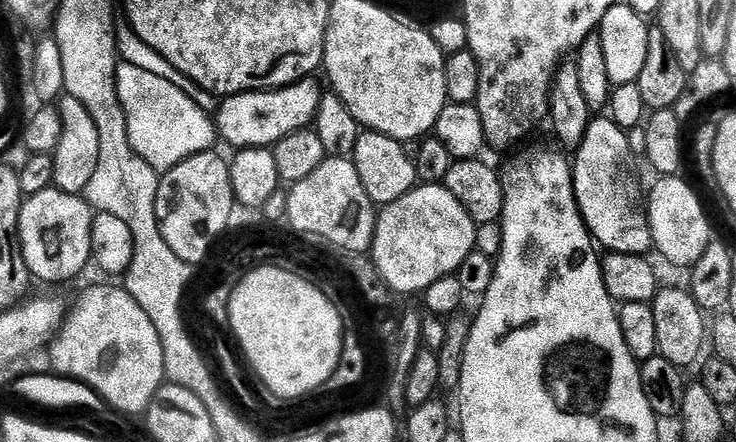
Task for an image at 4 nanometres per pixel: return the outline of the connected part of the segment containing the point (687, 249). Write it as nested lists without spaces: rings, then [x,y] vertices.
[[[665,176],[657,179],[652,193],[646,196],[648,225],[652,231],[652,242],[655,251],[661,252],[672,264],[684,270],[691,269],[693,264],[706,254],[706,246],[714,239],[712,224],[704,213],[704,204],[700,196],[680,176]]]

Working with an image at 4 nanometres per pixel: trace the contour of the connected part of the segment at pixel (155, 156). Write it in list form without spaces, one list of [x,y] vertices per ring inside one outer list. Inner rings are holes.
[[[120,62],[116,66],[116,85],[122,110],[126,114],[126,130],[130,134],[130,146],[158,173],[169,172],[178,162],[194,154],[213,151],[218,133],[211,115],[203,111],[182,90],[178,90],[166,78],[158,78],[141,70],[139,66],[130,66]]]

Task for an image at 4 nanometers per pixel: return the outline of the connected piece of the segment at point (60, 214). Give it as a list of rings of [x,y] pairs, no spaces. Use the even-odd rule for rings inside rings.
[[[51,186],[41,193],[27,197],[20,206],[20,240],[28,242],[26,246],[20,246],[26,266],[37,281],[43,282],[45,278],[54,278],[54,286],[56,286],[56,278],[70,282],[70,274],[79,277],[85,271],[80,265],[80,256],[76,256],[74,250],[70,252],[70,246],[74,246],[74,242],[76,246],[80,246],[82,234],[86,236],[86,222],[92,222],[93,216],[76,214],[70,218],[68,204],[70,204],[68,194],[60,188]],[[64,226],[66,226],[66,234],[72,234],[66,242],[66,248],[64,248]]]

